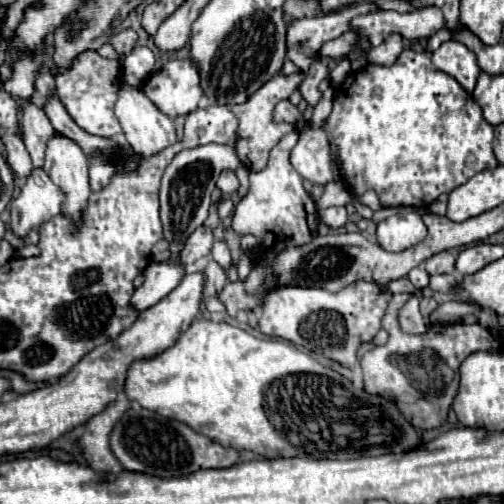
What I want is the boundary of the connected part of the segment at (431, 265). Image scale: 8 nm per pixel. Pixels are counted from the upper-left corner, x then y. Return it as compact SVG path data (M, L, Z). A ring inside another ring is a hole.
M445 250L445 252L431 256L425 262L425 270L429 274L451 274L451 272L455 272L455 254Z

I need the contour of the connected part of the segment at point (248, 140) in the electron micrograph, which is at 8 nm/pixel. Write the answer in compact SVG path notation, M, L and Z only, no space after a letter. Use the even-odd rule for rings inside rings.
M291 74L291 76L275 76L271 78L263 88L259 88L259 92L255 92L255 96L251 96L251 100L247 100L247 104L239 104L239 108L233 108L235 116L239 118L239 140L237 140L237 156L241 158L241 162L251 168L251 172L261 172L267 166L267 158L271 148L281 140L281 136L285 136L287 132L293 130L291 124L287 122L275 122L273 120L273 110L277 106L277 102L287 100L303 82L305 74Z

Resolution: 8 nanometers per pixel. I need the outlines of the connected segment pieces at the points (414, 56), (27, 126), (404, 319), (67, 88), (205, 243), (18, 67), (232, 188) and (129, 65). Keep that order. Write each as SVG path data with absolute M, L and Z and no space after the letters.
M403 50L401 56L397 58L397 62L393 66L379 66L379 64L367 64L357 72L351 72L345 82L335 90L335 100L333 100L333 112L325 122L327 134L329 134L329 142L333 142L339 148L339 160L341 166L347 174L347 182L349 188L357 194L363 194L367 190L375 190L381 206L383 208L397 208L397 206L431 206L443 192L451 192L457 186L465 184L471 176L475 176L481 170L489 170L489 168L497 168L497 160L493 154L493 126L487 124L479 112L479 106L475 104L475 100L461 88L461 84L447 76L445 72L439 72L431 66L431 52L413 52L413 50Z
M29 104L23 110L23 142L35 168L43 168L45 150L51 136L55 136L55 128L51 128L45 112Z
M411 296L403 308L399 310L399 326L403 332L409 334L422 334L427 331L430 326L430 320L424 318L419 309L419 298L417 296Z
M85 50L71 60L71 66L63 72L55 74L57 96L67 108L69 116L89 134L93 136L115 136L121 134L121 126L115 118L115 102L121 88L121 64L119 60L101 58L95 50Z
M201 226L197 228L185 242L183 250L179 252L179 264L181 266L189 266L197 260L201 260L203 256L207 256L211 252L211 246L213 246L213 234L209 228Z
M23 58L15 64L13 68L13 76L11 80L7 80L3 84L3 90L9 92L11 96L21 96L21 98L29 98L31 92L33 92L33 80L37 76L41 68L41 62L39 58L31 60L31 58Z
M221 172L219 180L217 180L217 188L223 192L223 196L229 196L229 194L237 192L239 180L237 180L235 172Z
M135 46L129 56L123 60L123 82L129 86L141 86L147 76L151 76L155 56L145 46Z

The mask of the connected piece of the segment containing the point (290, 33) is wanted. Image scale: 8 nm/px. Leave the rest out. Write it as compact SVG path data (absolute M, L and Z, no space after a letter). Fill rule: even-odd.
M363 2L345 10L331 12L327 16L319 18L297 18L287 26L287 56L297 64L303 72L311 66L315 60L315 52L319 48L341 36L343 32L349 30L349 20L359 14L367 14L377 10L375 2Z

